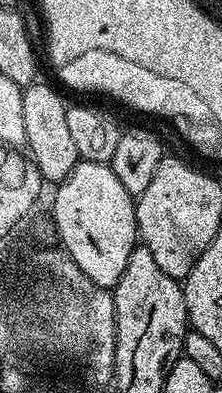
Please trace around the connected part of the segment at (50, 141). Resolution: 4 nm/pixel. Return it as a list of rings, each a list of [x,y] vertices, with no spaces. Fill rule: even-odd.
[[[36,80],[23,91],[22,115],[25,116],[25,150],[34,162],[44,183],[58,184],[71,175],[73,168],[79,163],[80,156],[73,144],[65,112],[68,103],[47,82]]]

